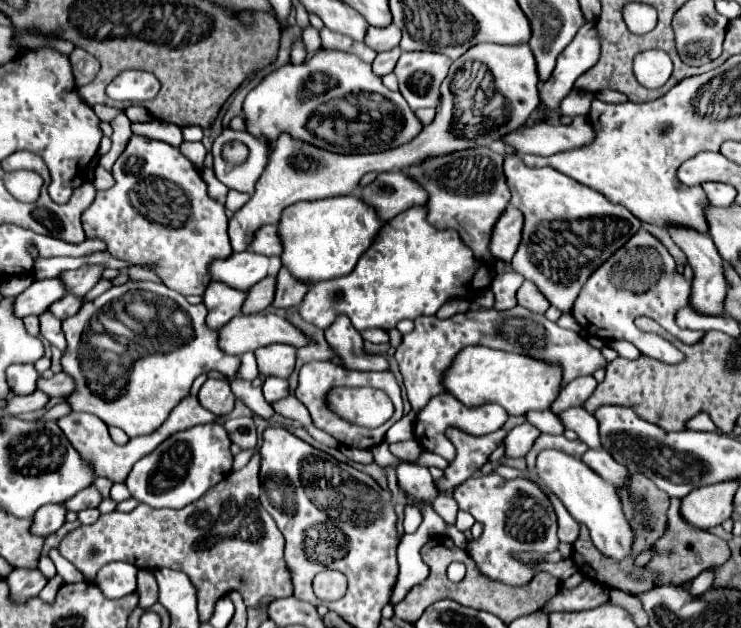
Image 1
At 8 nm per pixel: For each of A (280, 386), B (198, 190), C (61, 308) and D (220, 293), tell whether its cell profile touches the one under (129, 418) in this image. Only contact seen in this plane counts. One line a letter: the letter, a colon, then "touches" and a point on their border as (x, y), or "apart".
A: touches (264, 397)
B: touches (173, 289)
C: touches (74, 313)
D: touches (206, 317)

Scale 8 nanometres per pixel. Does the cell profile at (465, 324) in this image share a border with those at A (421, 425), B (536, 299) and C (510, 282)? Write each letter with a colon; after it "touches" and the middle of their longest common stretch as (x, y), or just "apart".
A: touches (429, 400)
B: touches (529, 309)
C: touches (504, 309)

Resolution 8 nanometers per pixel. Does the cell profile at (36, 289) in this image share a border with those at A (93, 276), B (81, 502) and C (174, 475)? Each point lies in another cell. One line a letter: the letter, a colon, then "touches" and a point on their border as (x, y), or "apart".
A: touches (63, 283)
B: apart
C: apart

